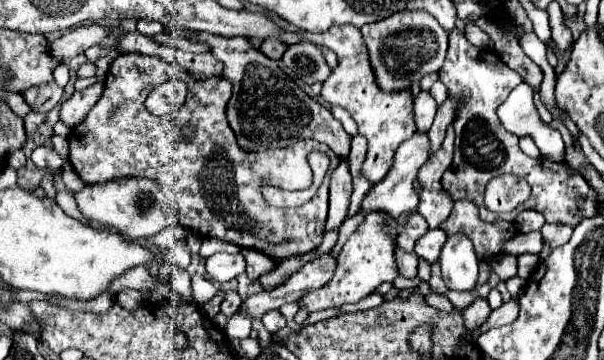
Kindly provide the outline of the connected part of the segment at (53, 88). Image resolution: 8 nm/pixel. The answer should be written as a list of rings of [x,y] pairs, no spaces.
[[[47,82],[43,86],[33,86],[31,90],[21,92],[25,102],[39,112],[49,112],[57,102],[61,102],[63,88],[59,88],[55,82]]]

